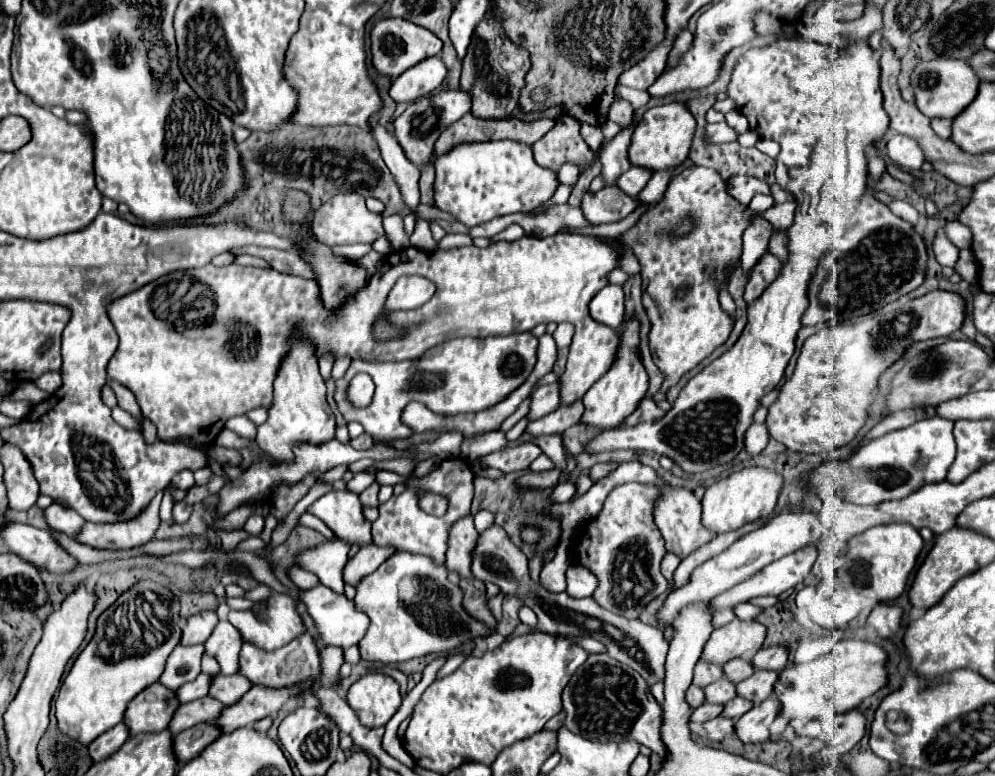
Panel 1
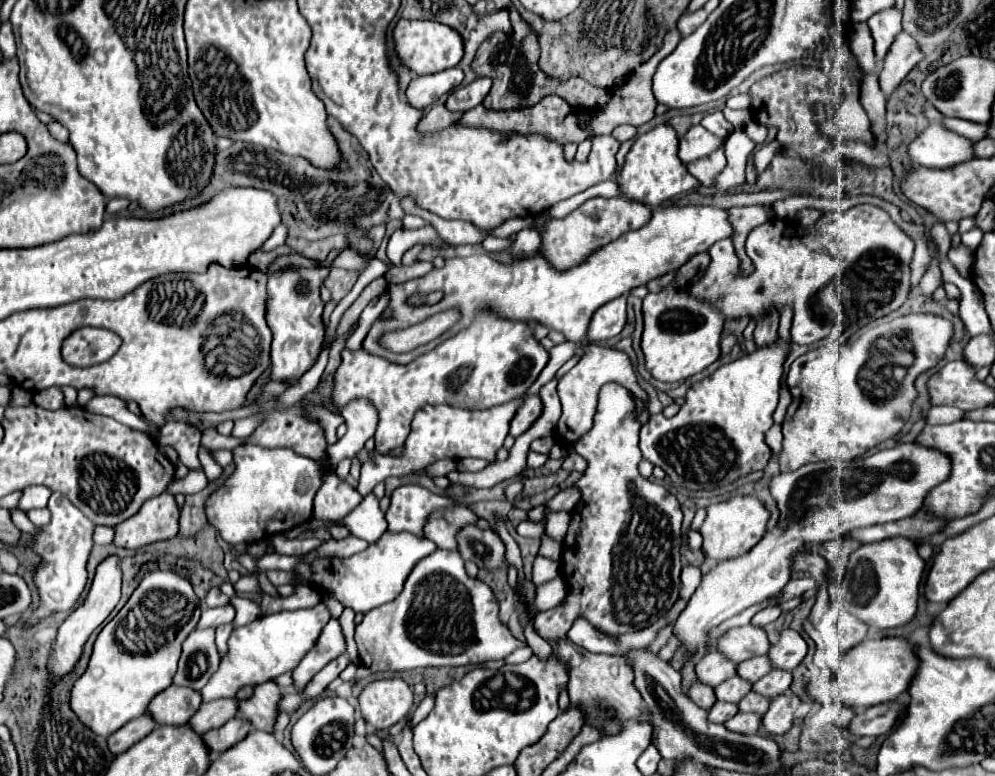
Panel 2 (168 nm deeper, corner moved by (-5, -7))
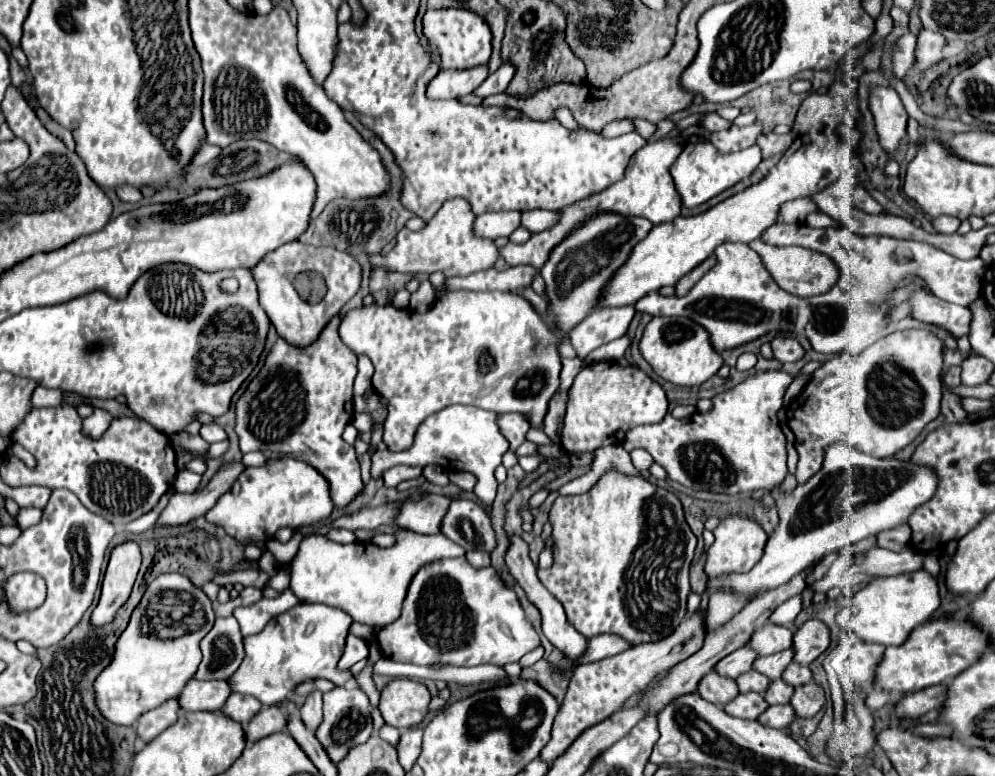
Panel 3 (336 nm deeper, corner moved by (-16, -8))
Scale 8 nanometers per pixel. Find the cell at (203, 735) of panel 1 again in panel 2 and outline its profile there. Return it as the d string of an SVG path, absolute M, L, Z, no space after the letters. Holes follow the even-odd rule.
M233 717L229 723L225 723L219 729L207 731L201 735L201 739L205 739L205 745L209 747L209 753L223 753L227 751L231 745L239 743L247 733L251 731L251 723L241 719L241 717Z

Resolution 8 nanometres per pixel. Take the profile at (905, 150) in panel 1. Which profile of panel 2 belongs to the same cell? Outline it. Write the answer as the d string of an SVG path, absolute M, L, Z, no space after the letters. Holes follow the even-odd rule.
M929 125L915 141L909 143L911 163L929 169L947 169L973 159L973 141L951 133L939 125Z

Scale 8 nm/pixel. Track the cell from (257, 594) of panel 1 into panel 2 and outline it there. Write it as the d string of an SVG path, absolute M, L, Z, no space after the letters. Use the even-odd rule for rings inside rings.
M231 605L225 607L215 607L215 609L207 609L201 613L201 619L197 623L197 627L221 627L225 623L231 623L235 617L235 609Z

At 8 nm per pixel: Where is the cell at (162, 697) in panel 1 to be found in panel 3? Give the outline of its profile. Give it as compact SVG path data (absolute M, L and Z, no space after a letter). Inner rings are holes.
M190 680L180 694L180 706L184 710L220 710L232 694L228 680Z

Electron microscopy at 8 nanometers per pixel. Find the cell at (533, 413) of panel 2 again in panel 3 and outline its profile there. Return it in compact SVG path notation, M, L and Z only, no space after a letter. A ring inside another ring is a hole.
M502 414L502 416L498 416L496 424L500 424L500 432L504 434L504 438L508 438L512 452L526 440L524 436L530 428L528 420L522 414Z

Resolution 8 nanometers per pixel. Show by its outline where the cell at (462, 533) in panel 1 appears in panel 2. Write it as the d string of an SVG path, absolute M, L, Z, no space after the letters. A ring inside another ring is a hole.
M457 505L449 511L437 511L425 525L425 537L437 543L439 549L457 551L457 531L467 525L477 525L479 517L465 505Z

